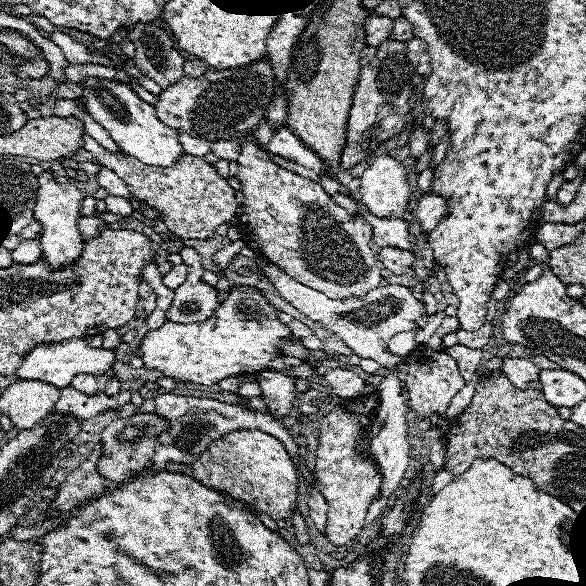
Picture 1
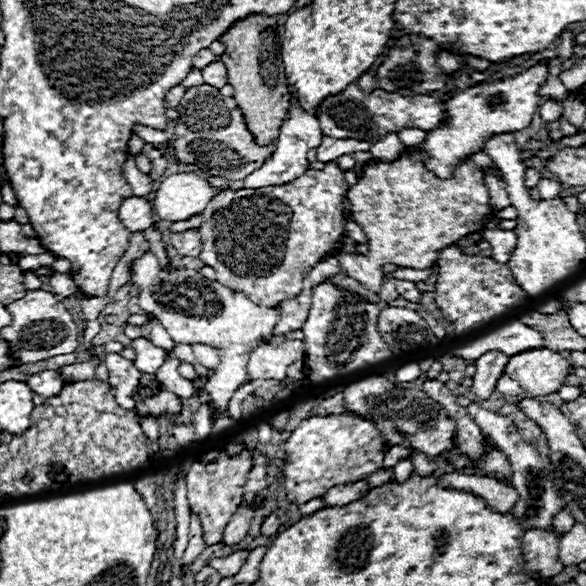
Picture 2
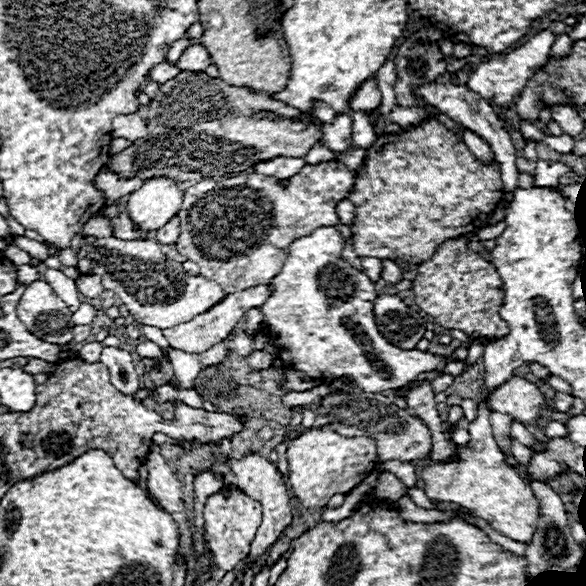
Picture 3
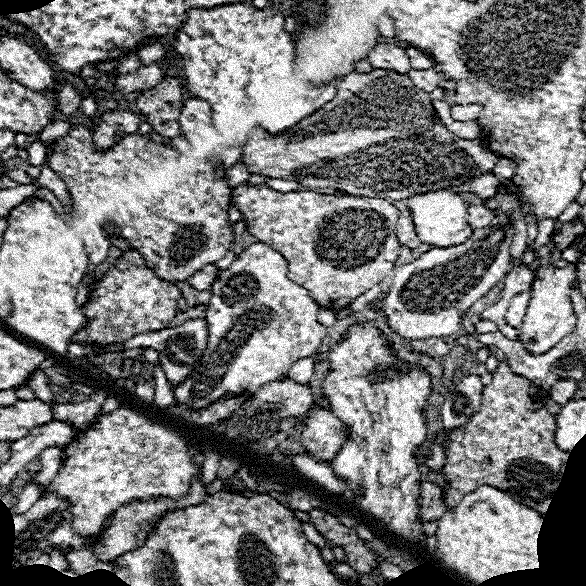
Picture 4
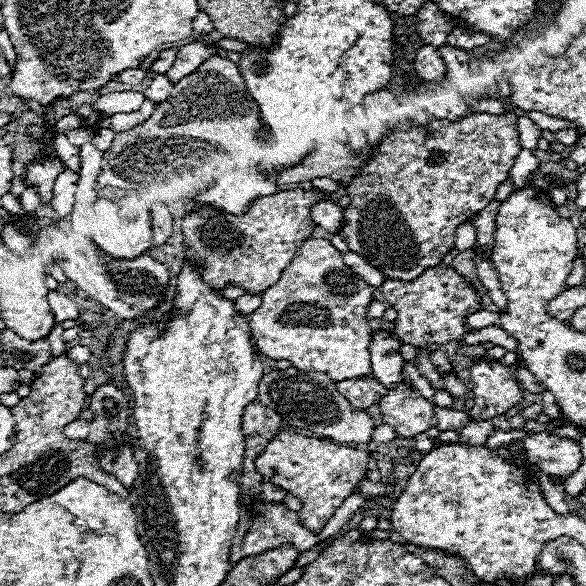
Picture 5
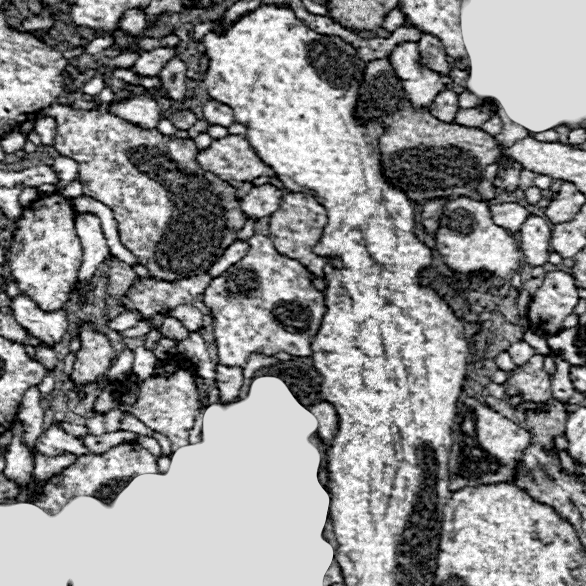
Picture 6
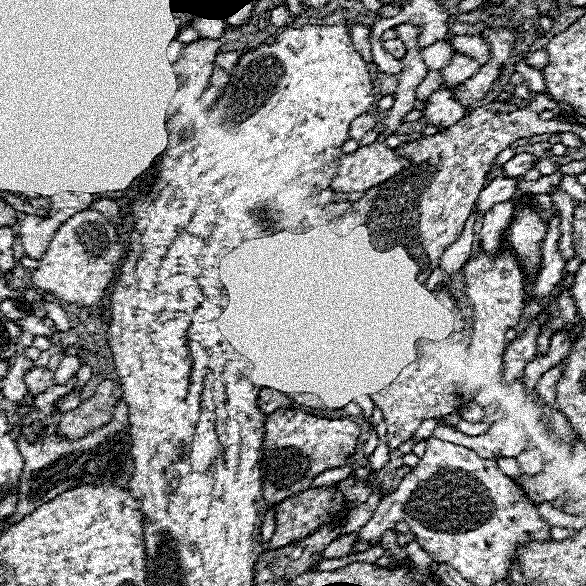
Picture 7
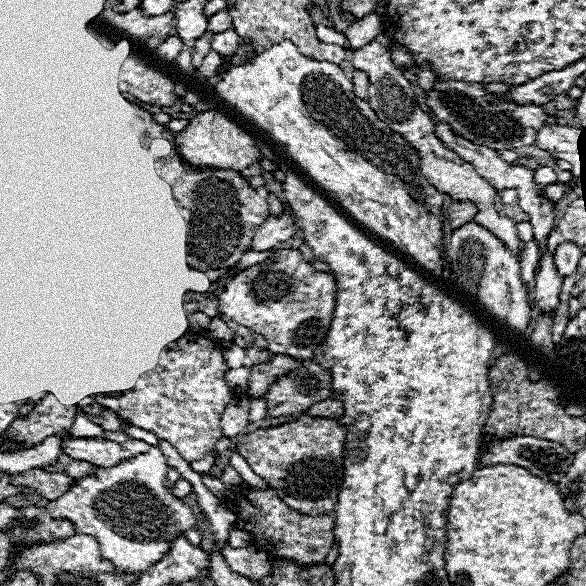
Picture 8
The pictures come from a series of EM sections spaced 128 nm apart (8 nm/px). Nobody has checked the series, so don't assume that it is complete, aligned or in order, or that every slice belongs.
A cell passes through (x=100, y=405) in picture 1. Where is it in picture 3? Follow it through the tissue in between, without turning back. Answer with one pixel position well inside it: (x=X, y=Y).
(x=518, y=431)

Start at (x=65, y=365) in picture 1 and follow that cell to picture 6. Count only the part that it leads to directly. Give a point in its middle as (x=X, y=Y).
(x=267, y=304)

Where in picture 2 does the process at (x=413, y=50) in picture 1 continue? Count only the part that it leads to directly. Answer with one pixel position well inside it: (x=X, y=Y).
(x=173, y=97)

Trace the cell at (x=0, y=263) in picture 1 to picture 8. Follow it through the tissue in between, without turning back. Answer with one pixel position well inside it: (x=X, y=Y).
(x=174, y=392)

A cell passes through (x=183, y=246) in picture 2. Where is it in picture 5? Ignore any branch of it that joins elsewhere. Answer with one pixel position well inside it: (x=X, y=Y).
(x=161, y=219)

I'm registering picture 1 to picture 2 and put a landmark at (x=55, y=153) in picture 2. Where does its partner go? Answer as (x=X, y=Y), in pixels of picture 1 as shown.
(x=531, y=125)

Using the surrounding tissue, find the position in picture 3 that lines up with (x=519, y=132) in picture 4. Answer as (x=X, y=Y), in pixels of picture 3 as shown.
(x=67, y=148)

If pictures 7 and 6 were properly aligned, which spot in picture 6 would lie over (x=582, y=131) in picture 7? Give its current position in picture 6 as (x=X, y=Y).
(x=4, y=144)

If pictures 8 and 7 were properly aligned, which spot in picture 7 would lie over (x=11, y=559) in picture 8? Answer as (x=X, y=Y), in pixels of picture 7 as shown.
(x=572, y=568)

